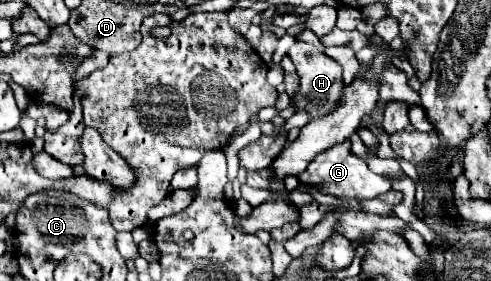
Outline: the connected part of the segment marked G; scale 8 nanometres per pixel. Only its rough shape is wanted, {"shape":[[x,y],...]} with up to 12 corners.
{"shape":[[350,143],[316,155],[300,183],[342,199],[376,199],[384,181]]}

